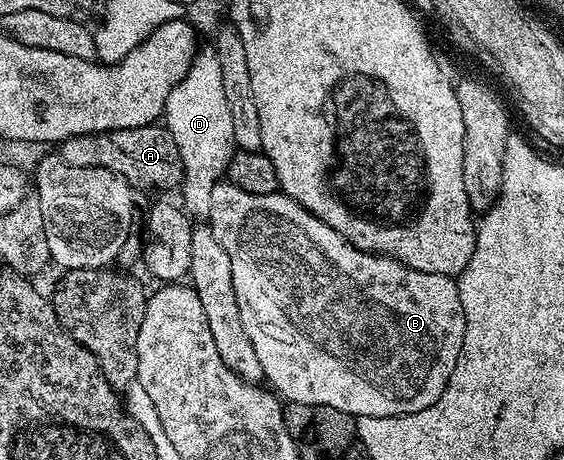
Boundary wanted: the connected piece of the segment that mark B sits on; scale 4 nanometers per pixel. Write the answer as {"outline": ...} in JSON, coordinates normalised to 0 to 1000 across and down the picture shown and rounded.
{"outline":[[[390,391],[374,409],[374,452],[367,487],[378,498],[381,522],[395,530],[395,548],[402,548],[402,559],[410,565],[410,617],[417,617],[417,652],[424,652],[424,687],[431,693],[438,739],[445,739],[445,757],[452,757],[459,791],[466,791],[468,828],[479,830],[475,837],[507,876],[528,874],[601,887],[601,896],[615,896],[626,902],[628,911],[651,904],[707,904],[764,887],[764,878],[771,878],[775,865],[793,846],[793,826],[800,826],[800,809],[807,809],[807,791],[814,783],[824,728],[824,680],[821,661],[814,652],[809,602],[771,591],[743,591],[736,583],[716,578],[699,561],[644,548],[622,533],[608,513],[601,513],[601,504],[594,504],[587,487],[573,487],[566,470],[544,461],[544,452],[537,452],[507,422],[493,417],[459,426],[431,417],[431,409],[402,391]]]}

